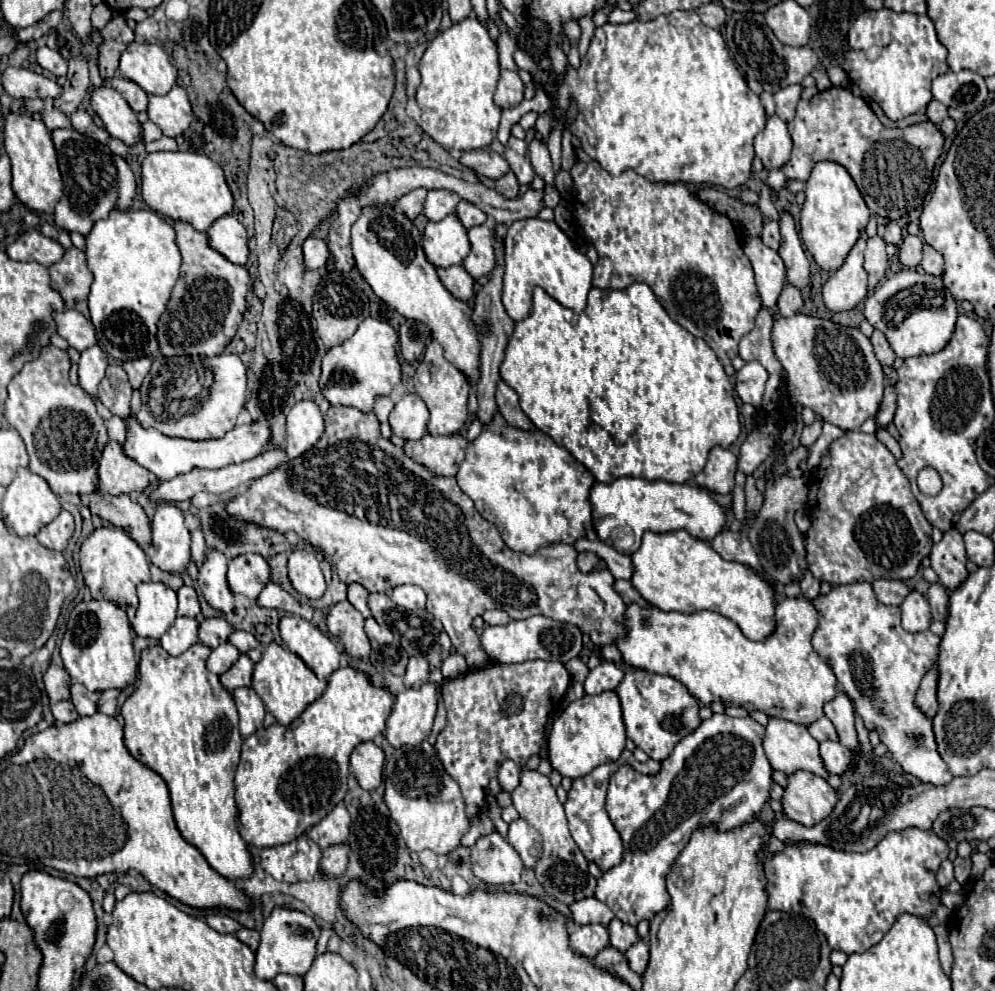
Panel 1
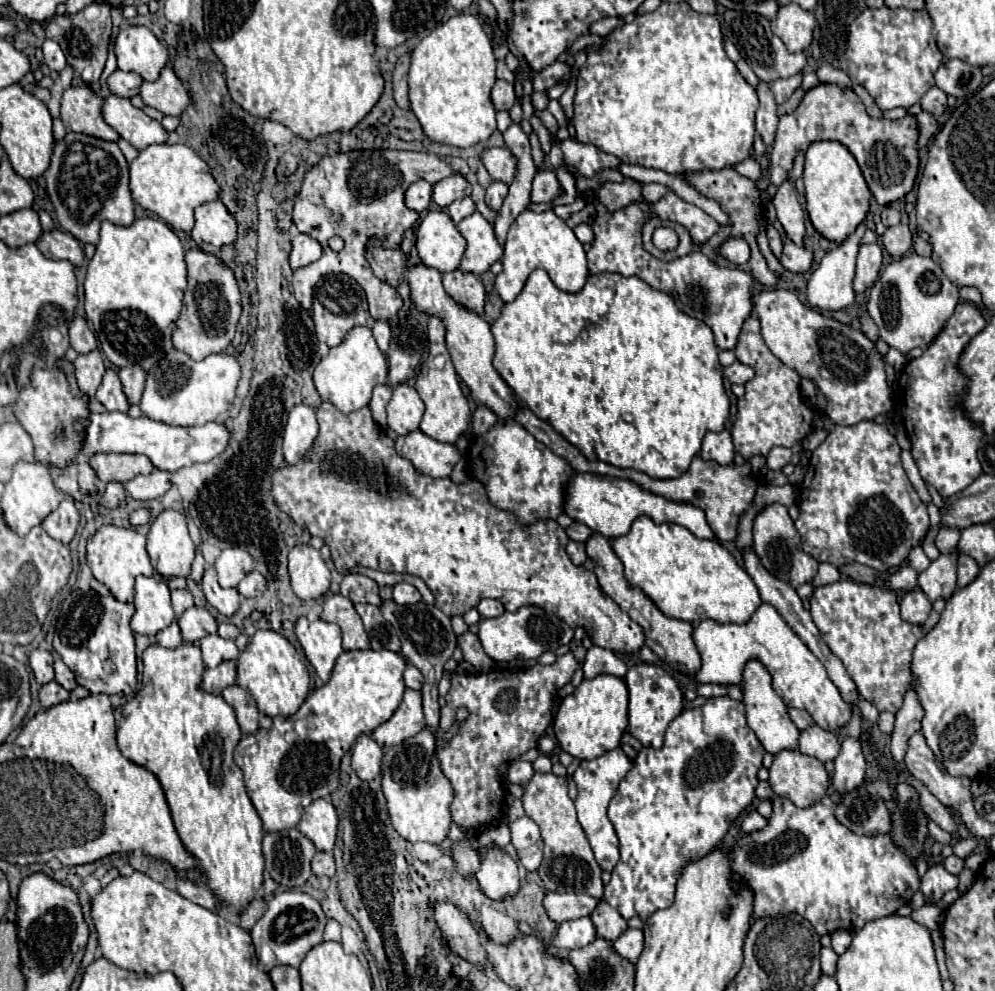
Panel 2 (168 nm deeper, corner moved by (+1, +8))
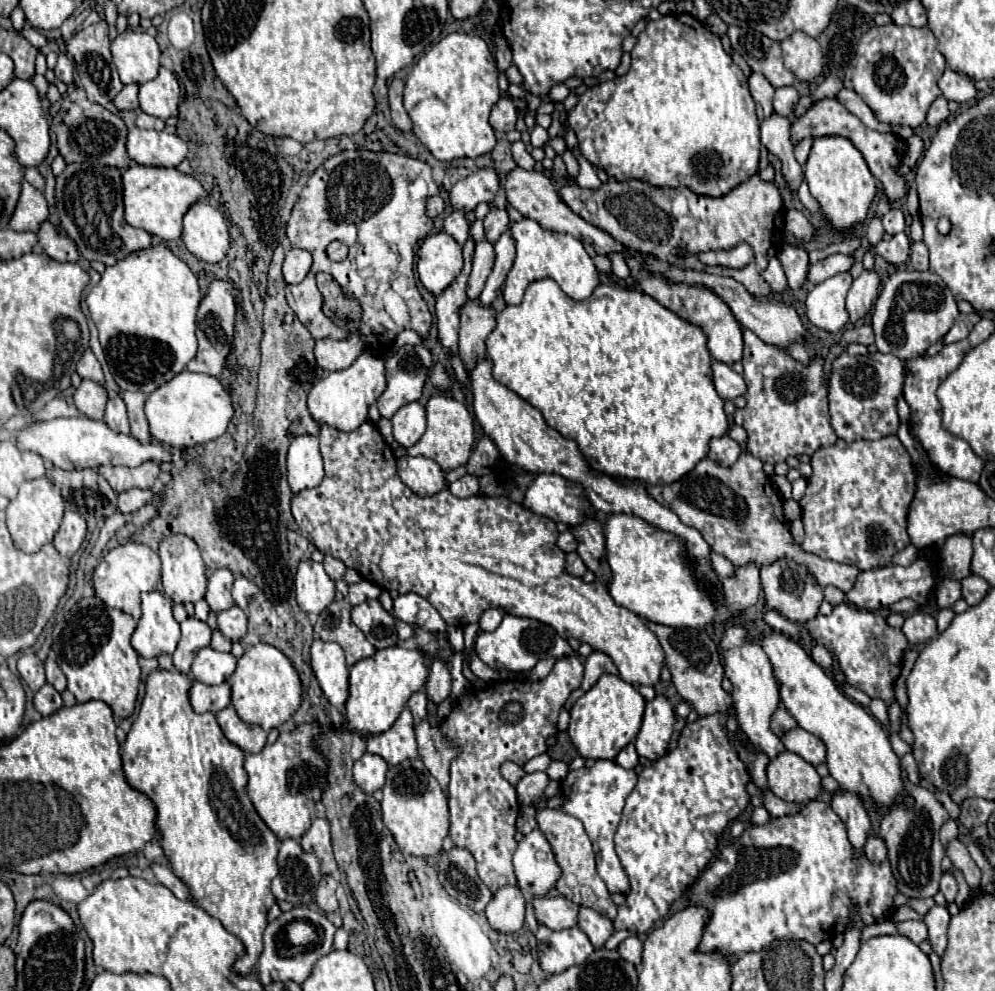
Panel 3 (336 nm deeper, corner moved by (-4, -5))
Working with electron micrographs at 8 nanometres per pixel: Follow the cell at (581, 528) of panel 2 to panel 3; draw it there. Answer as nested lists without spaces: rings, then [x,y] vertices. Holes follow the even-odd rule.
[[[571,531],[561,533],[561,535],[559,535],[559,539],[557,539],[557,547],[559,547],[561,551],[565,551],[565,553],[575,551],[575,545],[577,545],[577,541],[575,541],[575,537],[571,535]]]

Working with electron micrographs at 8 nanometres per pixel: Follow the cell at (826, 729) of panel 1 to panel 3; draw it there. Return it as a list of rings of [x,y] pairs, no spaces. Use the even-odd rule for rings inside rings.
[[[777,707],[775,713],[771,715],[771,731],[781,737],[785,731],[795,729],[795,727],[797,727],[797,723],[795,723],[795,719],[789,715],[789,711],[787,711],[785,707]]]

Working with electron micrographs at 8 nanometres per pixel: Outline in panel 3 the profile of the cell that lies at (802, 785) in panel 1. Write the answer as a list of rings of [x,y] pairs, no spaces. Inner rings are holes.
[[[781,751],[767,765],[769,789],[785,801],[809,803],[821,793],[821,777],[815,767],[797,753]]]

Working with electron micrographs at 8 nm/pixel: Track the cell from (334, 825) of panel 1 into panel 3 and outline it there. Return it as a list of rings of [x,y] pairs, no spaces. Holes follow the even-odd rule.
[[[313,819],[311,829],[301,837],[301,849],[307,853],[315,853],[315,857],[321,863],[321,873],[331,875],[337,871],[337,863],[331,849],[331,837],[329,837],[329,823],[327,819]]]

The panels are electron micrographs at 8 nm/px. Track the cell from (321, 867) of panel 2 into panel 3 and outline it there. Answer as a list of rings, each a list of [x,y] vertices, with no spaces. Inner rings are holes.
[[[325,875],[319,883],[319,889],[317,889],[317,895],[315,895],[315,901],[317,905],[325,911],[325,913],[335,913],[339,911],[339,903],[337,903],[337,897],[335,897],[335,889],[337,889],[337,881],[331,877],[331,875]]]

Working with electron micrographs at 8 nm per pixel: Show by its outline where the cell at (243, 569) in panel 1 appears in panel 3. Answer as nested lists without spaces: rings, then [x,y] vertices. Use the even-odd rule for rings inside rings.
[[[217,569],[209,575],[205,601],[209,603],[213,613],[225,611],[233,605],[233,597],[231,597],[231,581],[233,579],[235,579],[235,575],[229,569]]]

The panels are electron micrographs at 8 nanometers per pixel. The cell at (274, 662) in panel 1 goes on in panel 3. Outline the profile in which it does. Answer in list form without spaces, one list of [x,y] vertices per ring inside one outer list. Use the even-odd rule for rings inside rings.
[[[257,643],[253,645],[243,657],[237,661],[235,673],[229,677],[231,685],[231,705],[243,717],[243,721],[251,725],[259,725],[263,731],[271,731],[291,719],[291,715],[299,709],[301,705],[301,681],[299,675],[295,673],[291,661],[279,653],[279,649],[267,645],[267,643]]]

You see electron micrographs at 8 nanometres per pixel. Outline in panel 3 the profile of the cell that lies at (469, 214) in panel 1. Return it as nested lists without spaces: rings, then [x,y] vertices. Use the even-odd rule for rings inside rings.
[[[455,209],[449,217],[445,217],[443,231],[449,233],[459,245],[463,245],[463,241],[467,241],[467,237],[469,237],[469,221],[465,217],[465,211]]]

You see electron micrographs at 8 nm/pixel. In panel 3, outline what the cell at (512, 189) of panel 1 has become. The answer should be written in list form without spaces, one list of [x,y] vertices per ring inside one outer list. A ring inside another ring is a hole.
[[[491,209],[483,219],[483,223],[485,223],[485,239],[489,243],[495,243],[509,229],[509,217],[505,209]]]

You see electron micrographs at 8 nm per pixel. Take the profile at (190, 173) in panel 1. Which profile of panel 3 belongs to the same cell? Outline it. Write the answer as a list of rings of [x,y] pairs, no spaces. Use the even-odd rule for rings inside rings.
[[[135,165],[123,171],[123,207],[125,221],[131,227],[143,229],[161,239],[179,239],[183,213],[205,197],[203,185],[193,175],[183,175],[179,169],[159,169]]]

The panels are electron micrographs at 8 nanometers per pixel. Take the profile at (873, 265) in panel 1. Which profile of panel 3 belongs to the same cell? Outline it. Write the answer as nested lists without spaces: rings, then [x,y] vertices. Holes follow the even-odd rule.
[[[863,271],[851,285],[847,293],[847,313],[849,321],[855,323],[857,319],[865,317],[865,313],[871,309],[873,301],[879,295],[879,275],[875,271]]]

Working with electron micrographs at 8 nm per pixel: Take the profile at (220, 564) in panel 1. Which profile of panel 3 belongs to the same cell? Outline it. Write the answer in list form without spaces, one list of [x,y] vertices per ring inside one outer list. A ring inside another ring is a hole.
[[[233,605],[231,609],[223,611],[217,615],[217,623],[219,623],[219,631],[225,639],[229,639],[231,643],[241,641],[247,633],[247,617],[245,611],[237,605]]]

